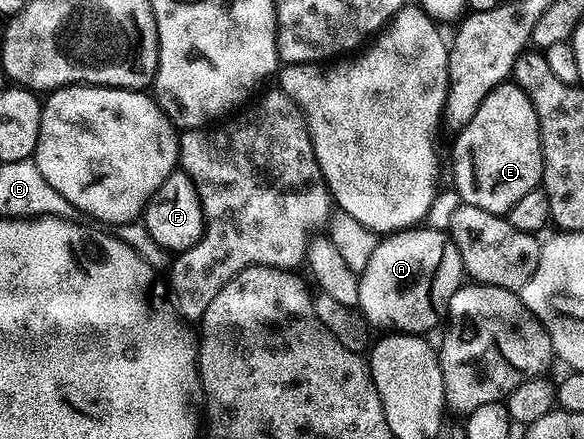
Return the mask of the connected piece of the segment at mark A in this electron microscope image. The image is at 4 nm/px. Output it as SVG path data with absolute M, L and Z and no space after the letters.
M411 228L399 230L396 234L387 234L381 239L372 254L365 269L360 272L362 278L358 282L357 309L362 311L363 318L371 327L378 325L390 326L391 331L399 334L429 335L429 330L434 330L438 325L443 325L450 309L452 296L464 284L464 271L460 252L445 229L422 230Z

